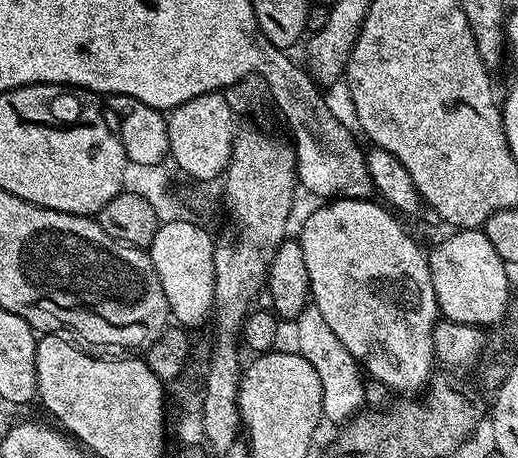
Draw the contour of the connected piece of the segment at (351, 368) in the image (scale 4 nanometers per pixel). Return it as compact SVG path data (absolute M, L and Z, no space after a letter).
M309 304L295 321L296 351L316 370L322 386L322 408L326 421L344 423L356 415L364 405L365 380L362 369L347 348L329 328L314 304Z

